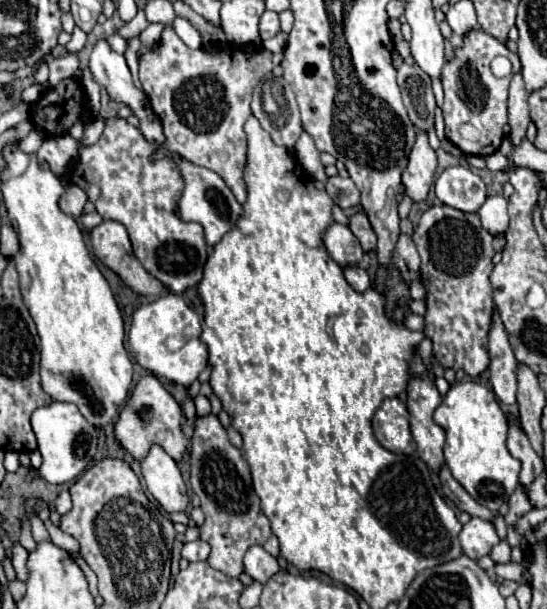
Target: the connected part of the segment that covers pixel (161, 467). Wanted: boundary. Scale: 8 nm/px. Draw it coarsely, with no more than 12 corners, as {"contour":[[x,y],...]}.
{"contour":[[157,444],[141,460],[147,490],[167,510],[185,510],[177,462]]}

